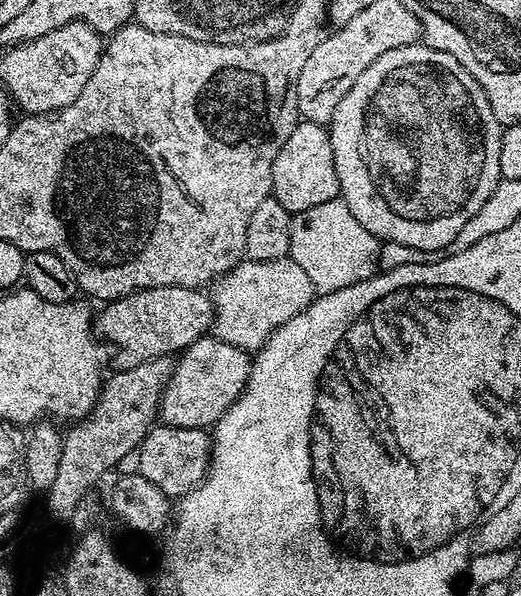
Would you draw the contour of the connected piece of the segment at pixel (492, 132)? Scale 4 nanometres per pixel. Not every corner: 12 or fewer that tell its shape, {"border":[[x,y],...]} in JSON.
{"border":[[383,52],[327,129],[378,240],[444,251],[502,181],[455,56]]}

